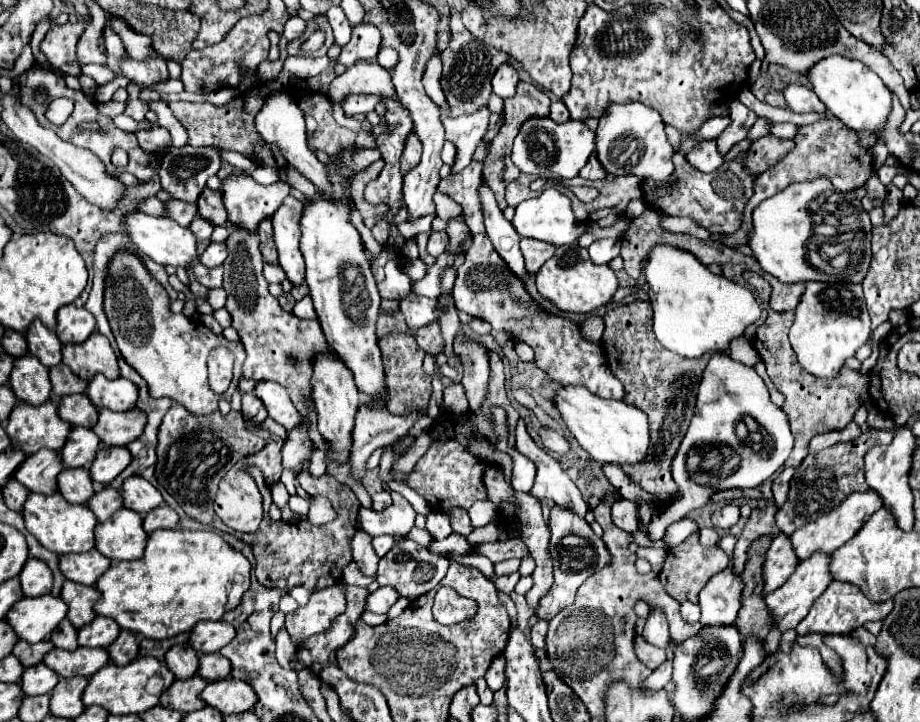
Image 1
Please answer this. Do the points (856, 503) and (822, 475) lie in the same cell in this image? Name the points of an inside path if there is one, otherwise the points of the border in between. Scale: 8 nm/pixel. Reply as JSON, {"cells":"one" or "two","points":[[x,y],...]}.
{"cells":"two","points":[[789,537],[805,524],[817,521],[821,516],[836,510],[851,494],[863,493],[870,489]]}

